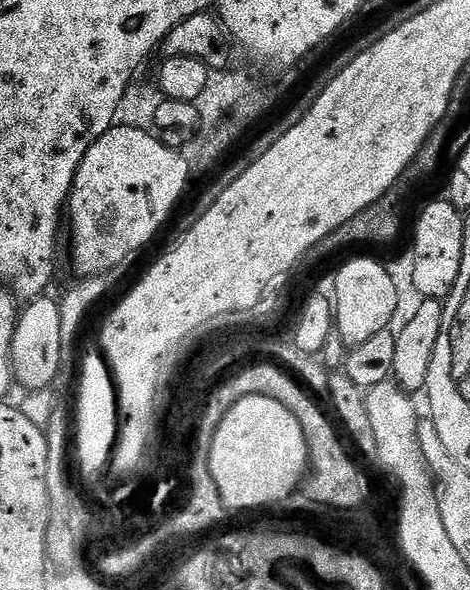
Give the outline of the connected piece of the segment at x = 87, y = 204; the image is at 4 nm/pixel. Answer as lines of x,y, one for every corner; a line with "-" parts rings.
113,125
91,146
89,153
85,153
81,165
75,171
75,180
71,186
71,194
69,196
69,215
71,211
71,259
75,262
76,269
80,271
80,276
106,276
106,271
111,271
114,267
121,266
134,251
141,250
162,229
163,222
170,217
171,210
175,207
175,202
182,197
183,190
187,187
187,181
192,178
189,165
185,163
185,158
181,156
180,152
174,147
167,147
158,134
153,134
150,130
123,128

